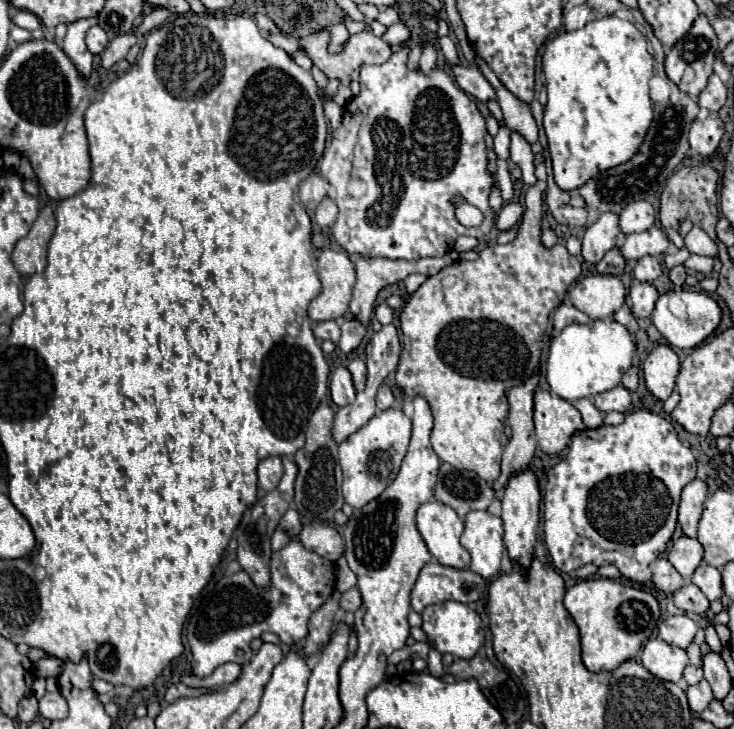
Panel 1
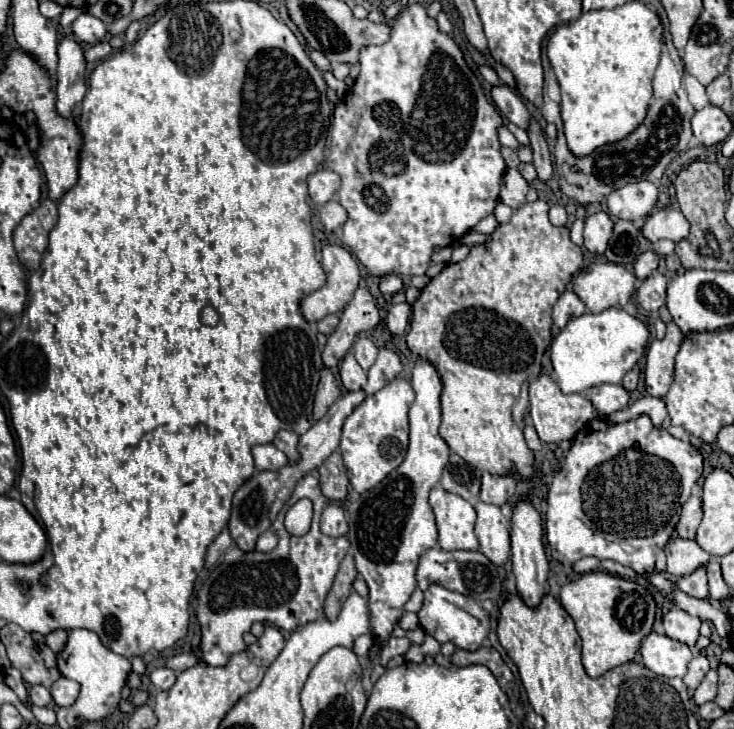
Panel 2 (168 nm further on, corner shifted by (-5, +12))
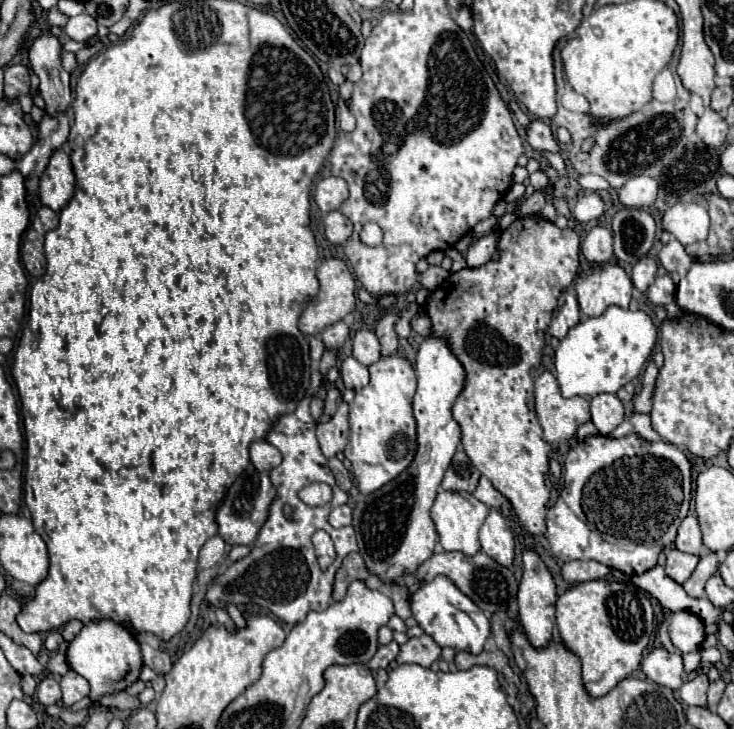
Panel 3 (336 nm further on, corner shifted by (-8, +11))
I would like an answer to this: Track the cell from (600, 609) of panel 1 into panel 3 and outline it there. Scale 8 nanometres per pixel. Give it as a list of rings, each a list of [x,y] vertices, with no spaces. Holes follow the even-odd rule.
[[[596,579],[570,587],[556,601],[556,623],[560,639],[582,663],[582,681],[590,697],[602,697],[622,679],[634,673],[642,661],[644,649],[654,633],[654,611],[648,593],[614,581]]]

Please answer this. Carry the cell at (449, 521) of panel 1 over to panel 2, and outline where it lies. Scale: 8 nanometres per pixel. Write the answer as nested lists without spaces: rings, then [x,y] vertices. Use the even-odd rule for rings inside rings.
[[[441,486],[429,494],[429,504],[439,530],[439,546],[443,550],[477,550],[479,542],[473,534],[475,508],[471,502],[455,496]]]

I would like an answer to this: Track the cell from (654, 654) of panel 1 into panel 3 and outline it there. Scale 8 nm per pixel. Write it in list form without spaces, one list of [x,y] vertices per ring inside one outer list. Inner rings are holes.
[[[662,647],[652,649],[640,667],[642,667],[642,673],[646,675],[646,679],[650,679],[662,687],[678,691],[682,685],[684,665],[682,665],[680,653],[668,653]]]

